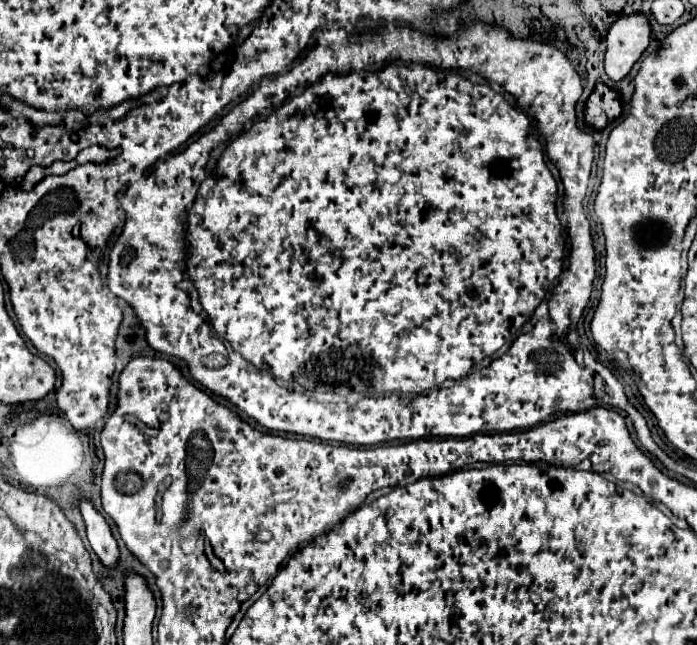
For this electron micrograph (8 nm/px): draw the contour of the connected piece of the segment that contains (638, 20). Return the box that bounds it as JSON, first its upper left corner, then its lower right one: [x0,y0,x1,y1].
[605,16,651,82]

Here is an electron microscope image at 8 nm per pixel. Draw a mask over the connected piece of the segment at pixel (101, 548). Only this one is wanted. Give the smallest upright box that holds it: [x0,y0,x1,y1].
[81,500,119,572]

